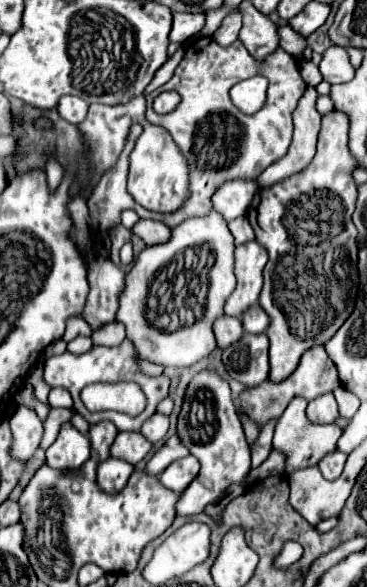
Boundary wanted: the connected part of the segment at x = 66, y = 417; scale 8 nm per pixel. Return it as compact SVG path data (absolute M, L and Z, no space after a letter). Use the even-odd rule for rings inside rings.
M50 409L50 415L44 421L44 437L42 437L42 443L36 453L45 454L46 447L50 447L50 443L54 443L54 439L58 437L62 423L68 423L72 419L72 415L74 415L72 409Z

